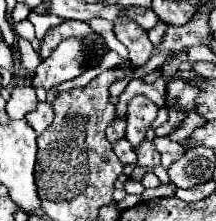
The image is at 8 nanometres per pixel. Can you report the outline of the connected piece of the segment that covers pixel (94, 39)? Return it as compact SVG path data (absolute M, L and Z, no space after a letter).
M67 20L65 24L53 28L51 32L45 34L43 38L43 46L39 50L41 58L47 58L53 50L53 46L57 46L61 40L67 40L67 38L81 38L85 44L91 44L91 46L101 46L105 48L105 42L99 34L95 34L89 24L85 22L79 22L79 20Z

